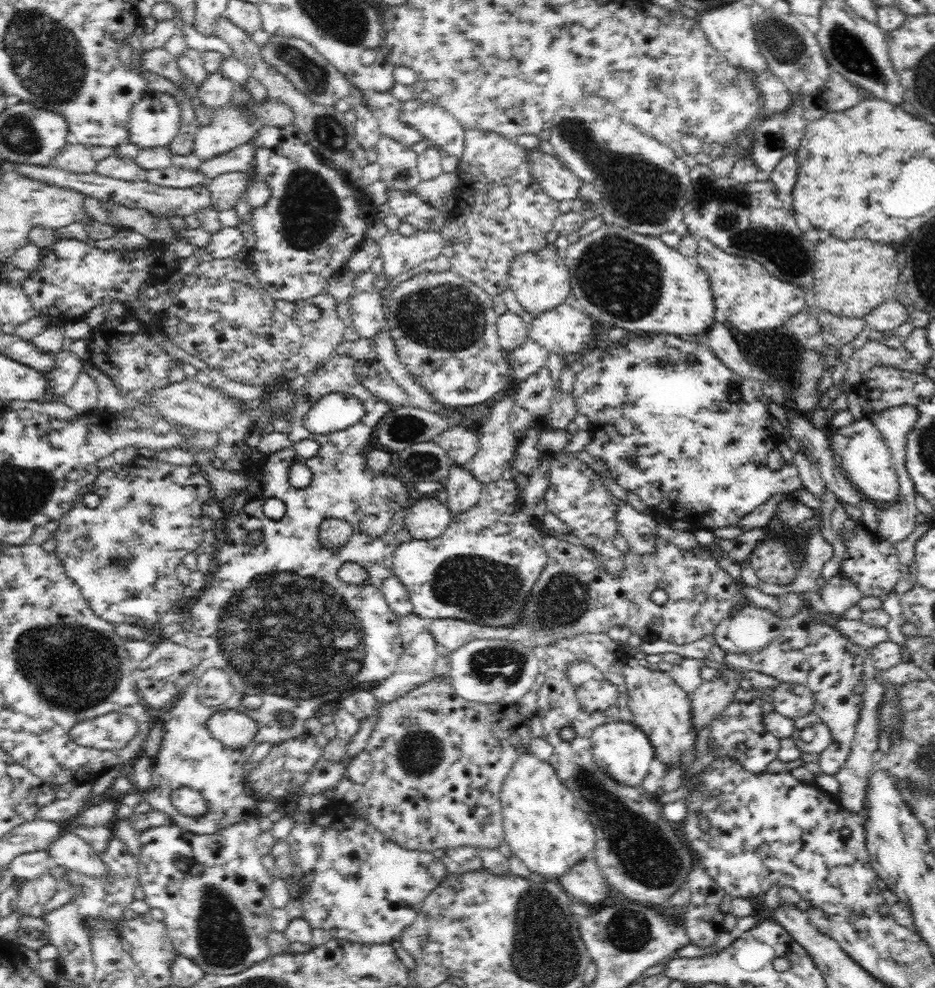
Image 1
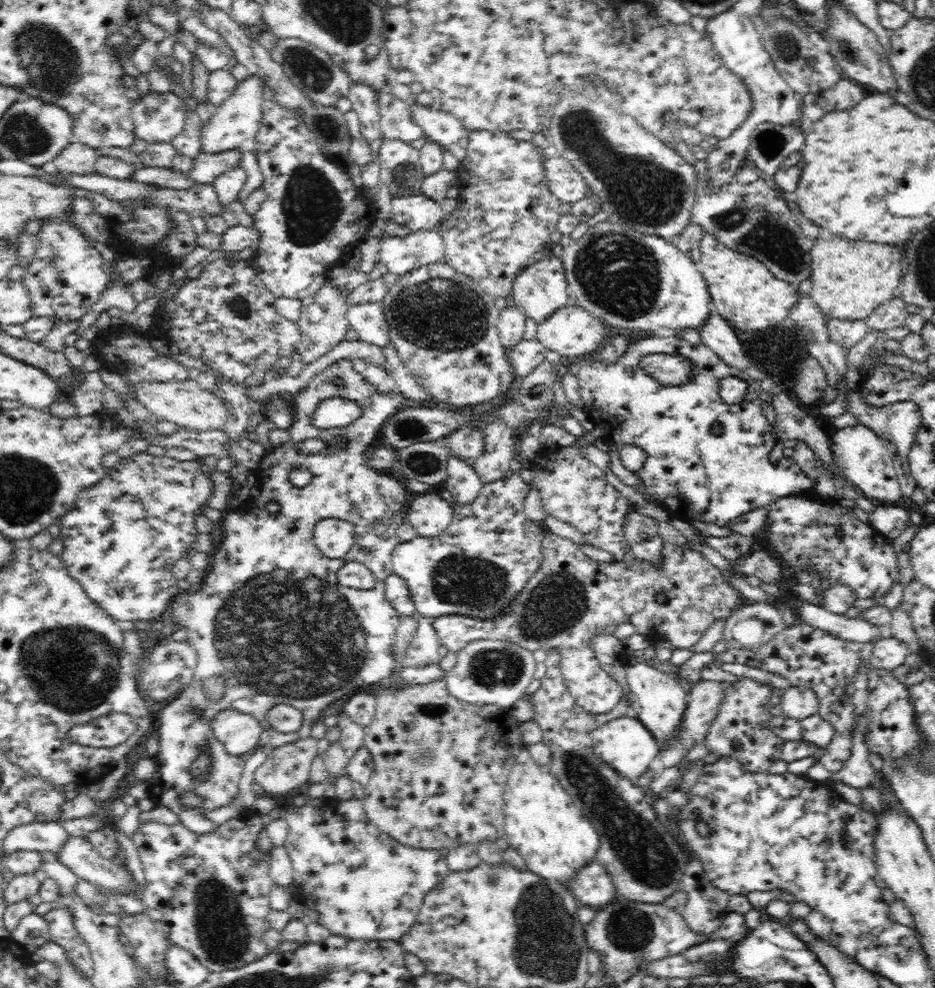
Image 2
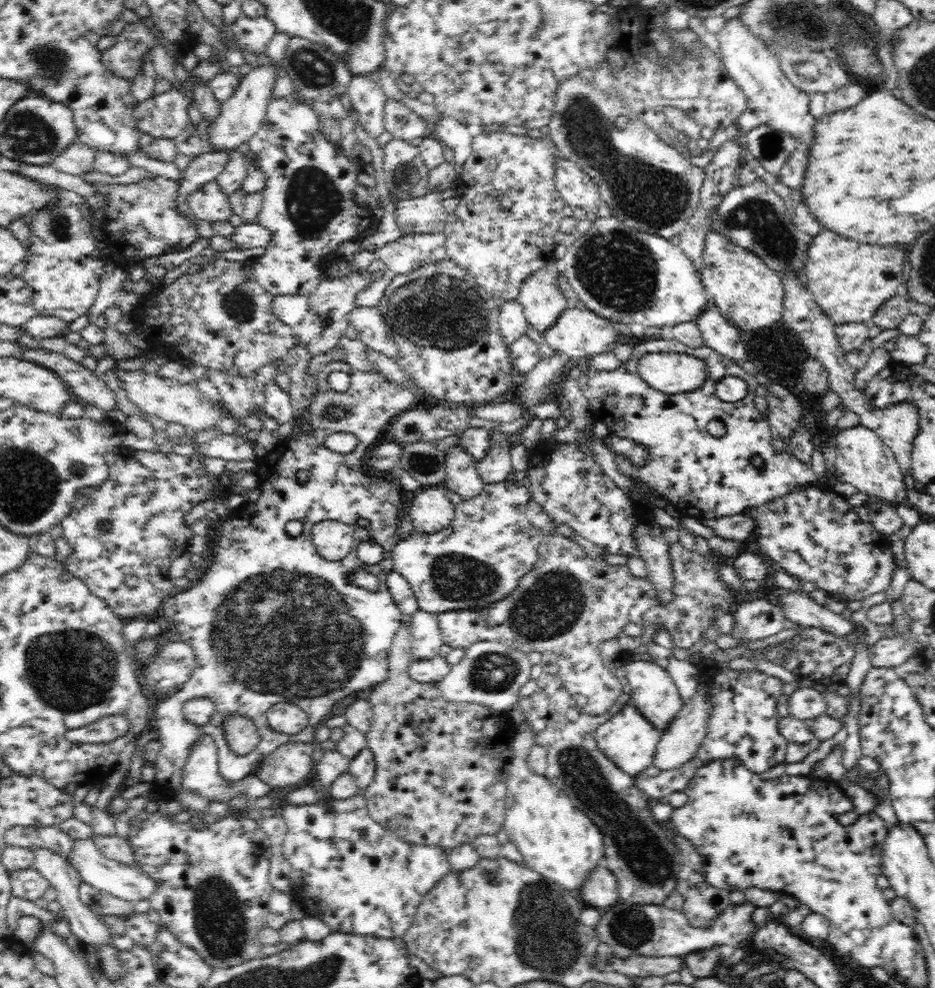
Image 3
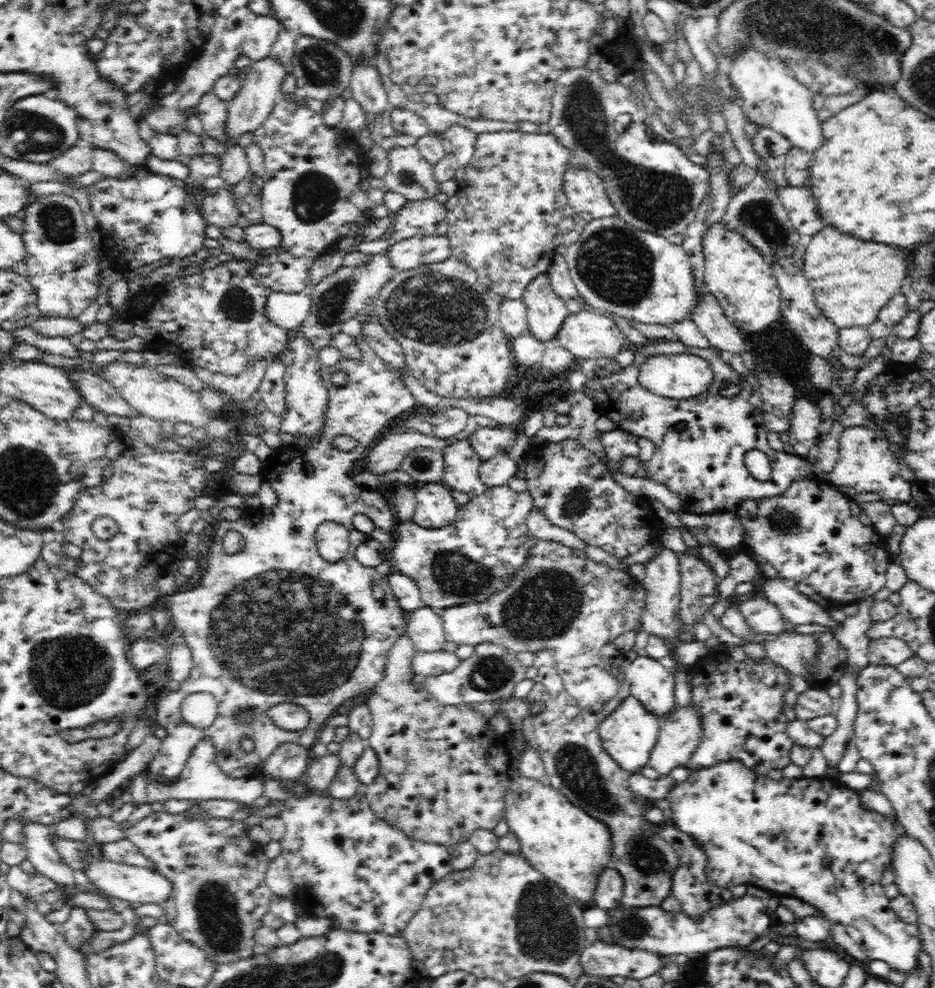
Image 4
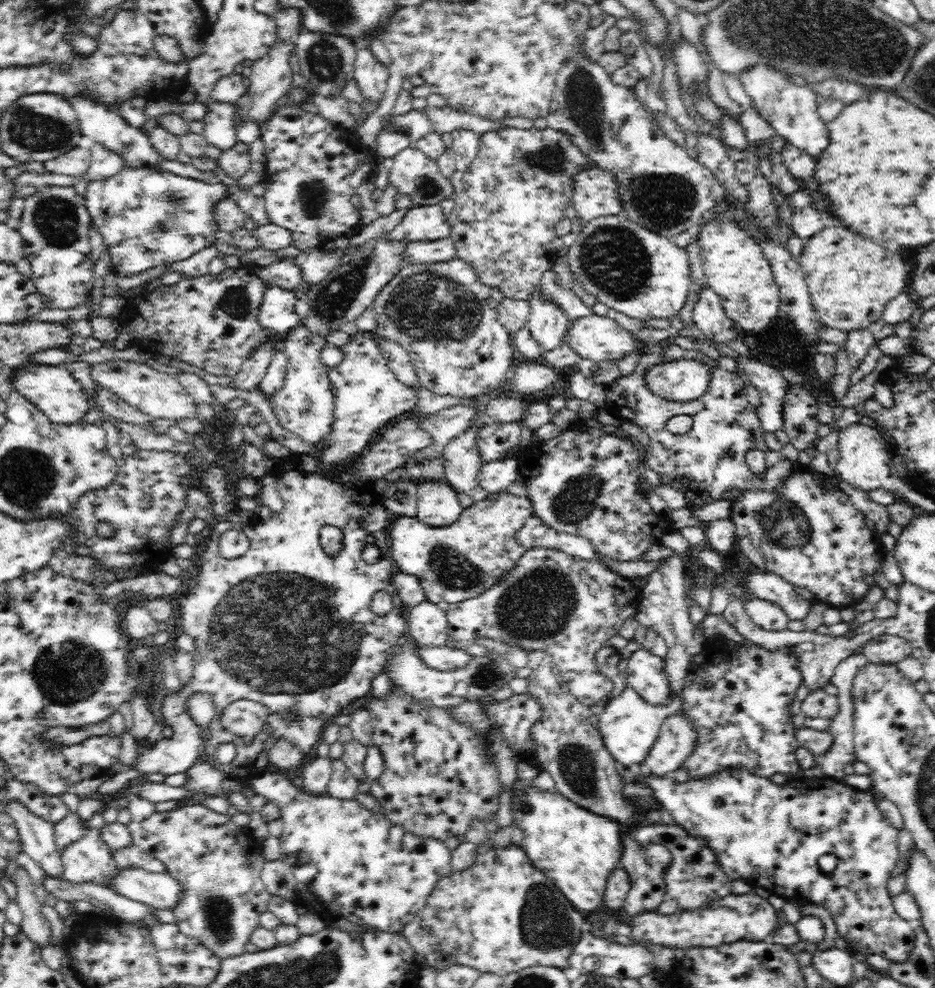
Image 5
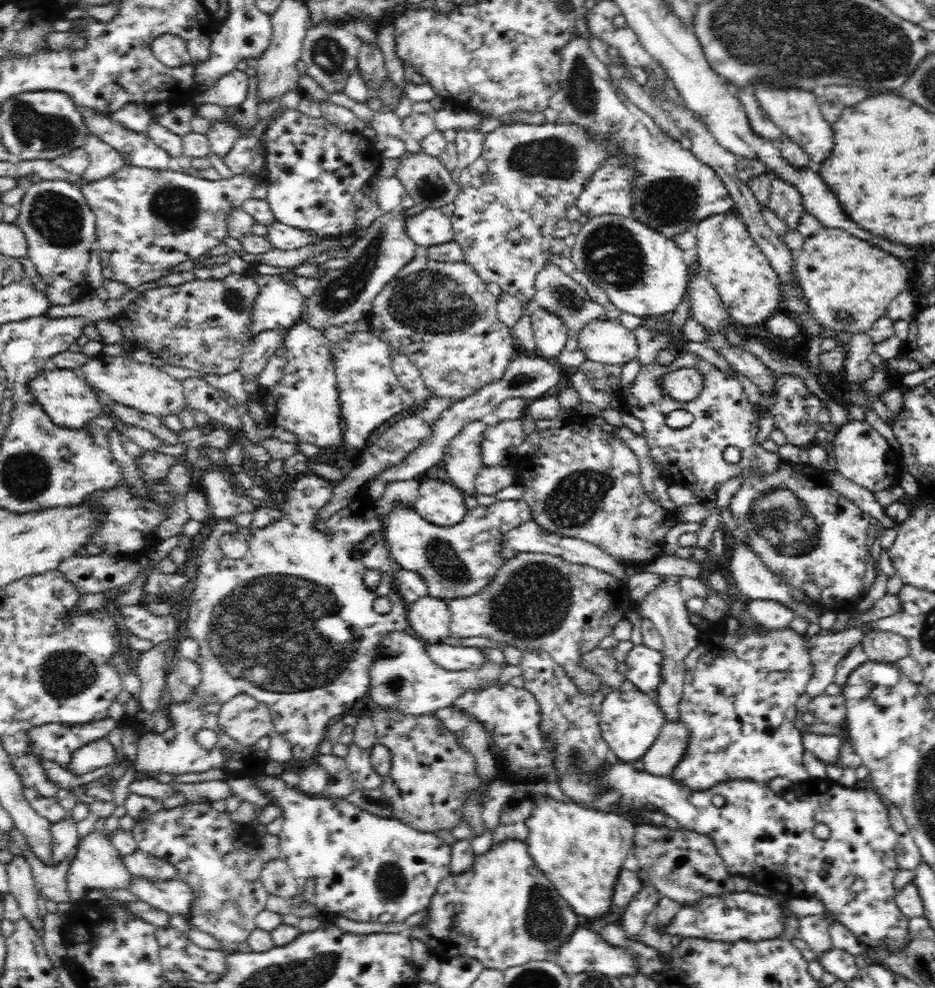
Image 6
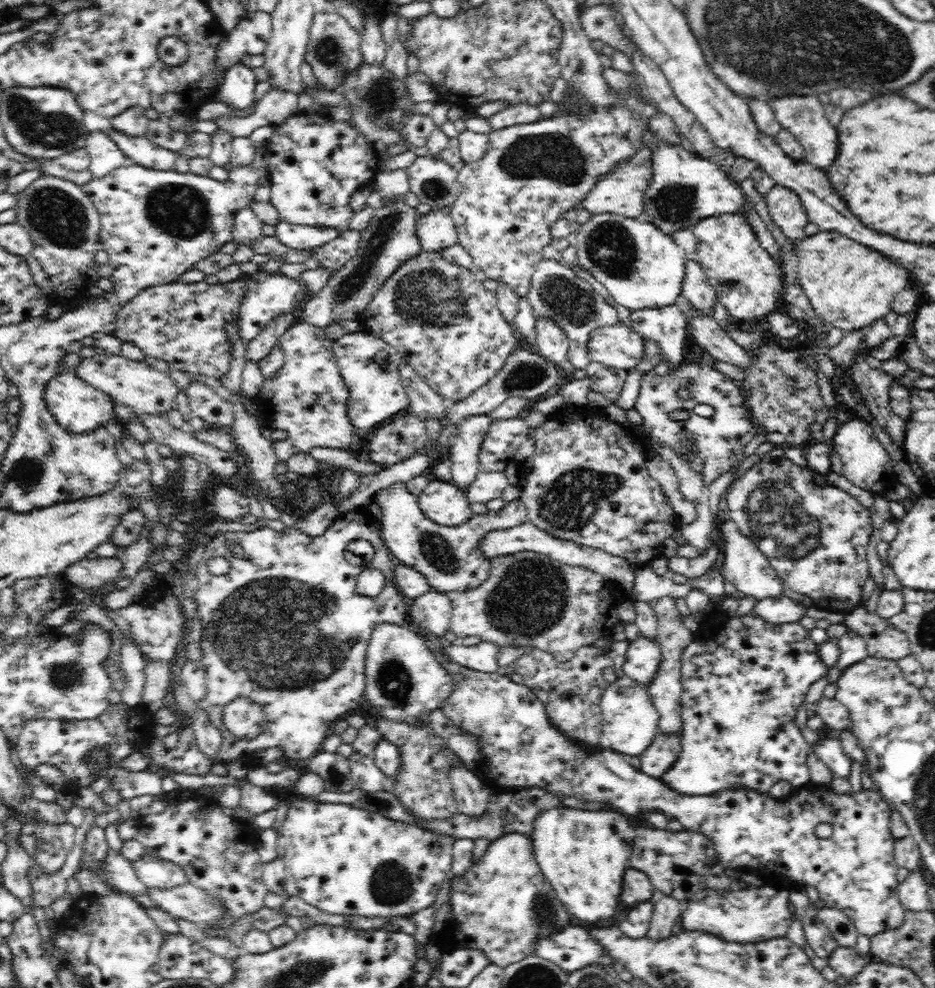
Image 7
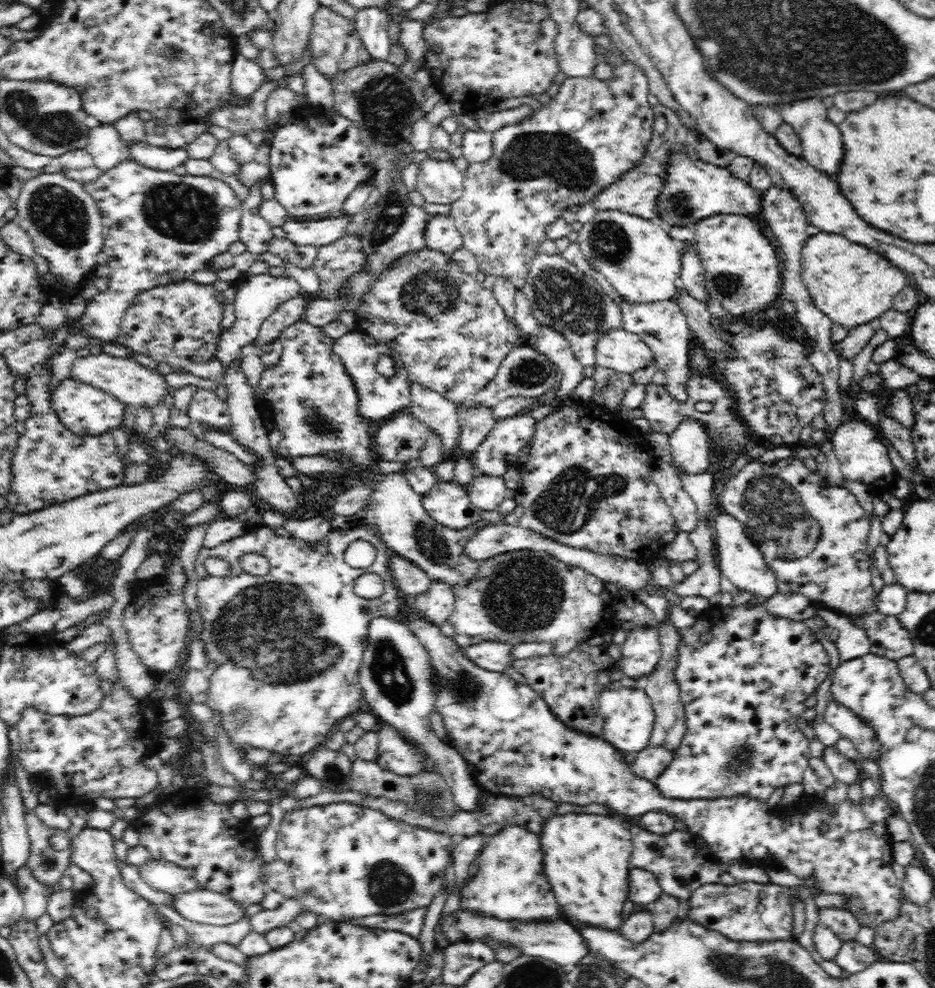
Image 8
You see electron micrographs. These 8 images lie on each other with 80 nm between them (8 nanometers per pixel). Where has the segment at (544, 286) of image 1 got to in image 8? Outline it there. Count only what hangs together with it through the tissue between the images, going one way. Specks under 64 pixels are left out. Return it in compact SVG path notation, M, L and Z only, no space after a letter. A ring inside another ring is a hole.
M540 325L540 333L536 336L534 348L547 356L555 365L559 374L557 396L567 402L576 384L584 380L583 366L576 360L570 342L560 332L548 325Z

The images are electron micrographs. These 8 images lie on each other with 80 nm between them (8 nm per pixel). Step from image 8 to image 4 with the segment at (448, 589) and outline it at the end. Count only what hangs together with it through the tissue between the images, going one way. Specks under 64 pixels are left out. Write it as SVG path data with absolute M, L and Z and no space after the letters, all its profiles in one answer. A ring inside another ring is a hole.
M422 606L407 614L405 633L410 637L415 651L442 651L446 639L439 612Z

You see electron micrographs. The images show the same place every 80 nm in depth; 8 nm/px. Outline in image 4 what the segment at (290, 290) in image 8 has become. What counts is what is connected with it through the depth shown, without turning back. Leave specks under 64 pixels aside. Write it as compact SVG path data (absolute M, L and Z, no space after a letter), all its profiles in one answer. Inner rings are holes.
M271 291L265 307L268 319L272 319L272 323L288 332L295 332L308 317L311 298L308 292L286 294Z

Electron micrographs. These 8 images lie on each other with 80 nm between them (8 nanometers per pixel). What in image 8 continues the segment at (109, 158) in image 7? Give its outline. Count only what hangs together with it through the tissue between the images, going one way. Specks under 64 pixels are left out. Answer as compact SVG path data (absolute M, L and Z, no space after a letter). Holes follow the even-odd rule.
M101 124L89 129L87 145L84 148L92 155L93 166L100 169L100 174L126 161L129 156L120 133L112 124Z

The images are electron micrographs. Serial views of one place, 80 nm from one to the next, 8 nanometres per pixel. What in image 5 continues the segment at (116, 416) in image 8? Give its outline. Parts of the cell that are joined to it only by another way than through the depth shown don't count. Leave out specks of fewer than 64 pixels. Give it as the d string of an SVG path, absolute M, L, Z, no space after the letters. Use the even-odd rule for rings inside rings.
M28 364L26 368L9 371L8 381L12 390L35 404L52 422L56 424L74 424L90 410L92 402L84 393L82 386L61 365Z

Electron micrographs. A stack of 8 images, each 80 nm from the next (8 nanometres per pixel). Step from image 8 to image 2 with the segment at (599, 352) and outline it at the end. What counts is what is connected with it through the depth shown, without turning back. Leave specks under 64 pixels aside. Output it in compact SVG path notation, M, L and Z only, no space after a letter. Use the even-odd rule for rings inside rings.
M566 305L552 312L546 320L538 323L538 329L535 341L541 350L554 350L561 356L586 356L598 350L598 346L606 340L606 337L613 330L606 326L602 321L596 319L582 307L575 305Z

